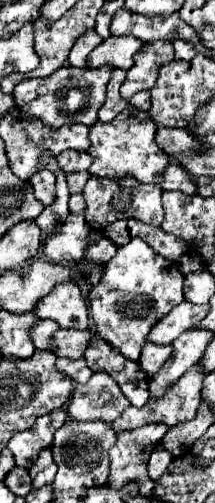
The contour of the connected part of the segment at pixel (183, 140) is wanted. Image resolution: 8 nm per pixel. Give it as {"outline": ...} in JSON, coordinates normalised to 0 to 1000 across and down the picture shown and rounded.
{"outline":[[[735,252],[726,284],[800,312],[837,308],[865,296],[884,300],[893,292],[912,292],[912,276],[893,276],[893,268],[874,268],[865,256],[781,256],[781,252]]]}

